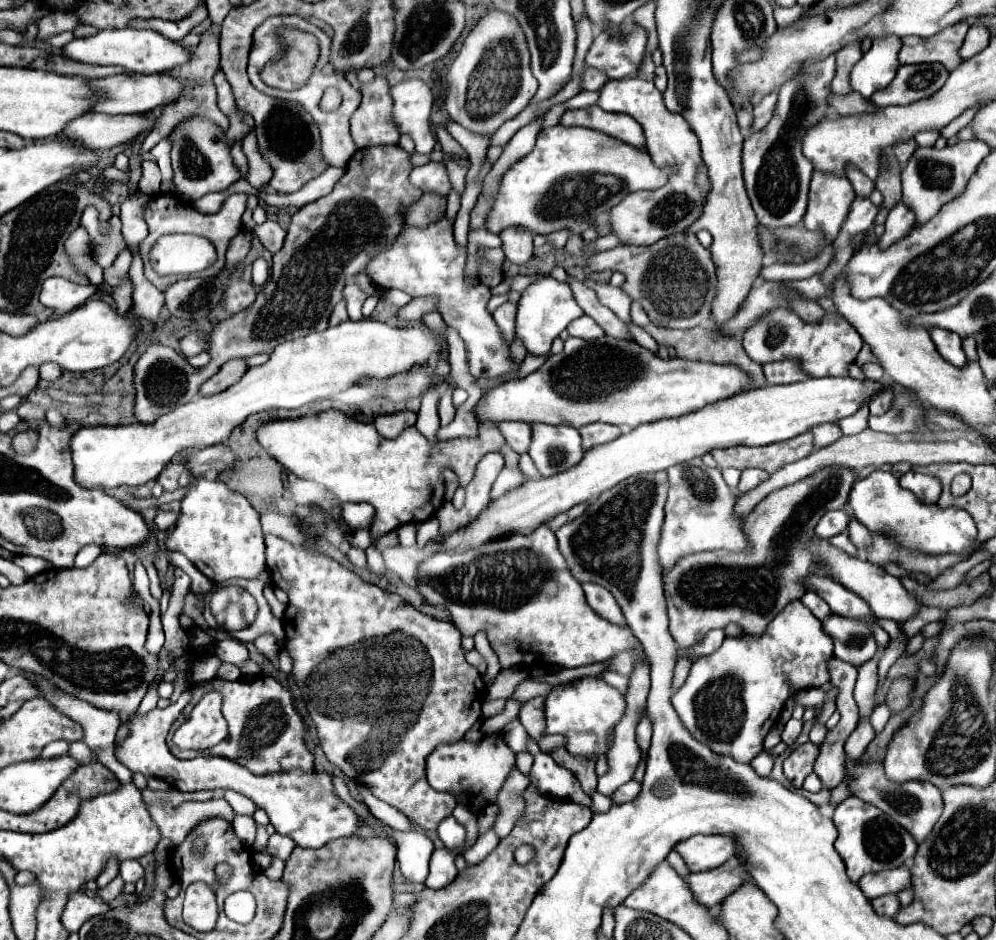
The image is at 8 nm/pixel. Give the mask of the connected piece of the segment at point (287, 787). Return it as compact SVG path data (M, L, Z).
M184 691L176 703L170 703L166 709L154 709L148 715L132 715L128 727L128 737L116 747L116 757L130 771L140 771L142 775L152 775L164 779L172 787L180 791L202 791L202 789L232 789L252 799L256 807L264 809L274 825L276 833L288 835L300 847L318 849L332 839L350 837L358 831L360 819L356 813L340 801L334 791L332 777L328 773L304 773L304 771L288 771L288 773L272 773L272 775L252 775L246 767L236 761L224 757L196 757L190 761L176 759L166 747L168 727L176 721L178 713L190 701L190 691Z

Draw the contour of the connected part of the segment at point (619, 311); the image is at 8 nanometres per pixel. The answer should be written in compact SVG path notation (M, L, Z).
M606 285L606 289L600 293L600 303L606 305L608 309L612 309L616 313L616 317L620 317L624 323L630 323L630 303L632 303L632 299L626 297L618 287Z

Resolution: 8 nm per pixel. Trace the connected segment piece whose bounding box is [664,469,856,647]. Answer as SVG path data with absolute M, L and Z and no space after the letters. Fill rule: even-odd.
M824 469L818 471L794 485L772 491L756 509L742 519L744 535L748 537L750 549L744 553L728 551L704 551L692 553L690 557L680 559L672 569L664 571L664 591L668 603L670 633L676 639L678 647L692 647L700 637L710 629L724 629L728 623L738 623L748 633L762 633L766 625L784 609L790 601L800 599L806 593L806 577L812 573L814 561L808 553L808 541L814 535L814 527L828 509L842 509L848 501L850 487L856 473L848 469Z

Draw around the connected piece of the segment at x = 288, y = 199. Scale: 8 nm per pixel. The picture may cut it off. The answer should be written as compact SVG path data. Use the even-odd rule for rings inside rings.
M328 167L320 177L314 177L312 181L308 181L308 185L304 185L304 189L290 193L290 195L280 195L280 193L264 193L260 199L266 205L292 205L292 207L304 207L306 203L312 203L324 195L328 195L332 191L332 187L342 179L342 175L346 173L346 169L336 169L336 167Z

